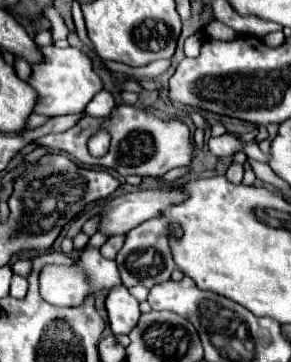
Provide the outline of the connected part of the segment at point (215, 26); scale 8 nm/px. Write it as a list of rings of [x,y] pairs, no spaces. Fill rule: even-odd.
[[[218,20],[210,22],[206,26],[205,31],[207,32],[210,38],[212,37],[212,39],[216,40],[219,40],[220,38],[227,39],[228,41],[234,39],[238,35],[233,29],[222,24]]]

